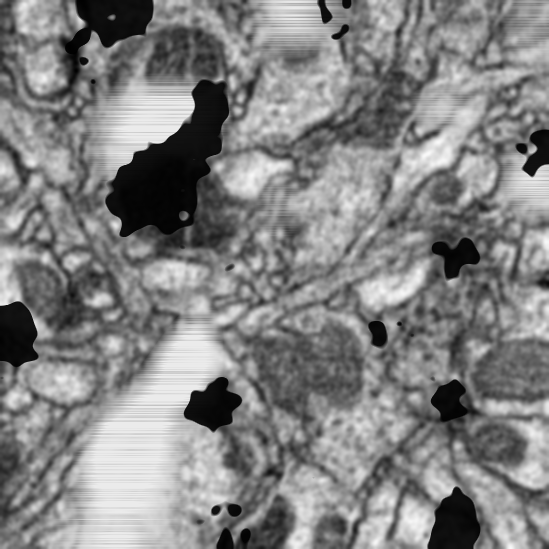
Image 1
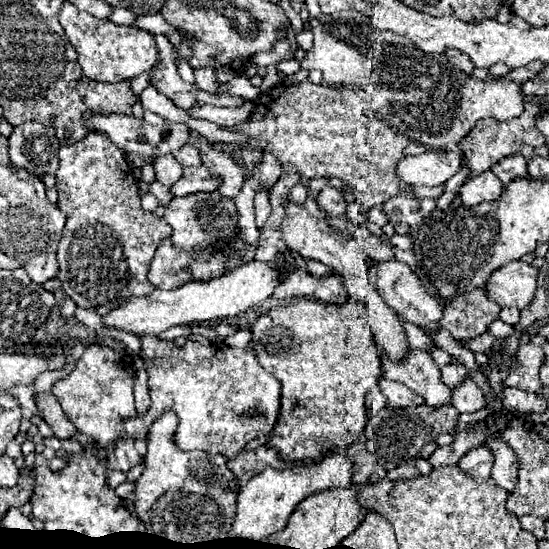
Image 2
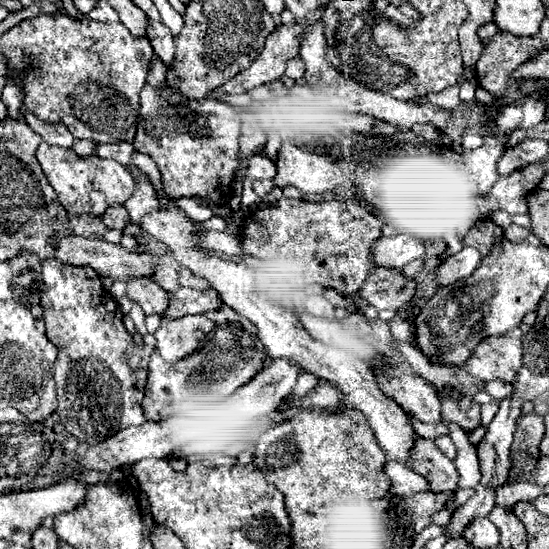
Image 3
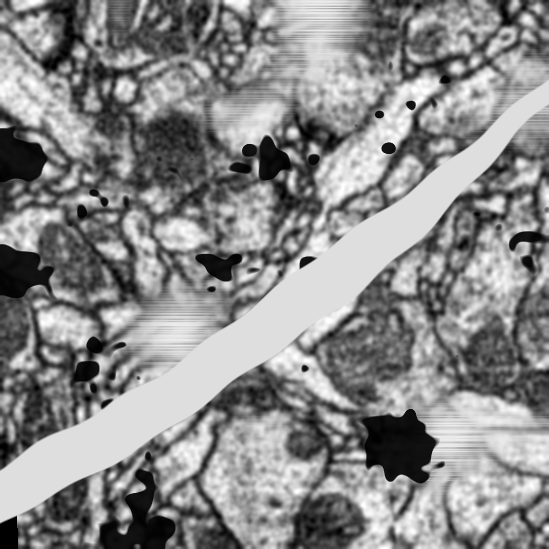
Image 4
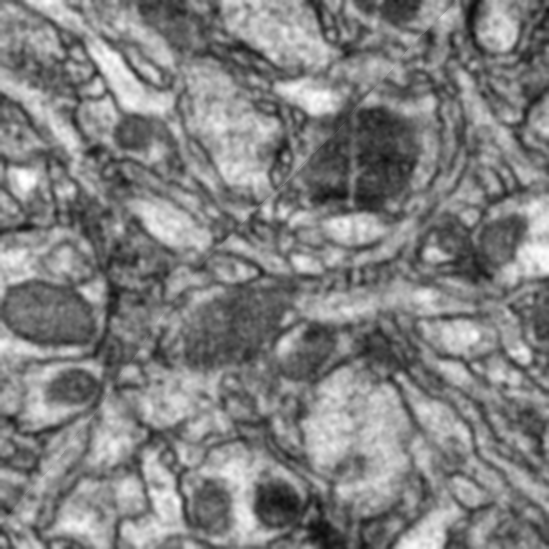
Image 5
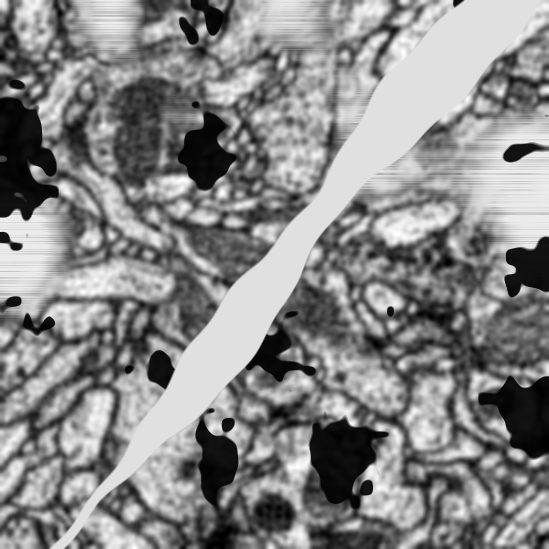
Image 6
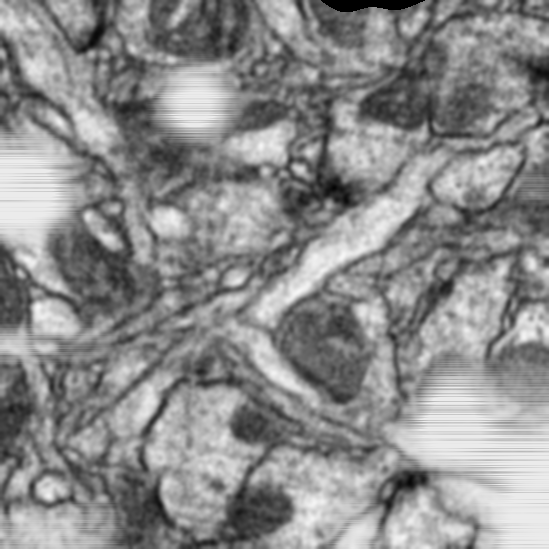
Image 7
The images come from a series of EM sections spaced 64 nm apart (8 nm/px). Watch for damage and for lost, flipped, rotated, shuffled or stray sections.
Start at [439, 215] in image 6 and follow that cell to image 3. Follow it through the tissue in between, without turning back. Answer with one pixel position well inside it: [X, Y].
[174, 340]

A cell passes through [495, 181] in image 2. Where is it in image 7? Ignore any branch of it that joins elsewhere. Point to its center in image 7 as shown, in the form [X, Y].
[102, 229]

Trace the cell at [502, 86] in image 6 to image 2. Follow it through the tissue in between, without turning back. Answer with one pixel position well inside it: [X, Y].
[31, 71]

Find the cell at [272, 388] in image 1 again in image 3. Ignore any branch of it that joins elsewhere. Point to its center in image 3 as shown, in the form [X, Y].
[226, 364]

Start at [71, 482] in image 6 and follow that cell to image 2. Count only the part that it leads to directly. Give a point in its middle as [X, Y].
[478, 463]

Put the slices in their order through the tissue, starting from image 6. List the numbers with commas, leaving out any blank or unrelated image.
6, 5, 1, 4, 7, 3, 2

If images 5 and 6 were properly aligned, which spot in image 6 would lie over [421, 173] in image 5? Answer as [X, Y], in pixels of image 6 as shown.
[105, 160]

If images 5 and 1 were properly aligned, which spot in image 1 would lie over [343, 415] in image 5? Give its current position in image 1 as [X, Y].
[191, 464]

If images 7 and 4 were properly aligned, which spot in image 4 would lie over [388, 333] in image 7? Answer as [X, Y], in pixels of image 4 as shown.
[424, 302]

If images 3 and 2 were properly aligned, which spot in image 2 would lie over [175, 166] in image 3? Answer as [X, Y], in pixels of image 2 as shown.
[200, 43]

